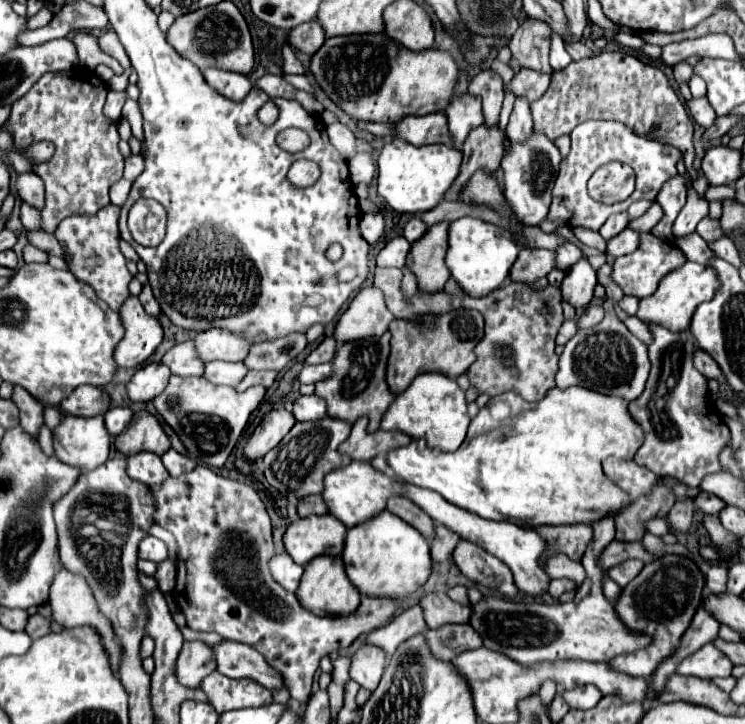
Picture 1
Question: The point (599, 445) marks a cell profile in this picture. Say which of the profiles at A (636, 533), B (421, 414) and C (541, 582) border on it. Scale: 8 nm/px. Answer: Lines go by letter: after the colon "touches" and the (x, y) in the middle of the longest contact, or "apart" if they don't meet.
A: touches (622, 509)
B: touches (442, 449)
C: touches (467, 510)

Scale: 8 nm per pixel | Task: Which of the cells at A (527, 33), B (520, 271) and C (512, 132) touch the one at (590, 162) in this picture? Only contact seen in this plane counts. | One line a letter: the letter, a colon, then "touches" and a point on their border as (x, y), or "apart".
A: apart
B: apart
C: apart

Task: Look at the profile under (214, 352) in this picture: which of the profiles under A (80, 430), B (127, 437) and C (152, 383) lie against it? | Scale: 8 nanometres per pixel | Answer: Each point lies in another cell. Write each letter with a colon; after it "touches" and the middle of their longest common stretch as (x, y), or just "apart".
A: apart
B: apart
C: apart

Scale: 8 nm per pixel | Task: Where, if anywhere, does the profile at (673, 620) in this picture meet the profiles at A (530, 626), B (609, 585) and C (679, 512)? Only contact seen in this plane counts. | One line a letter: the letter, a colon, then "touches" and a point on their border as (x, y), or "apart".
A: touches (633, 631)
B: touches (619, 595)
C: apart

